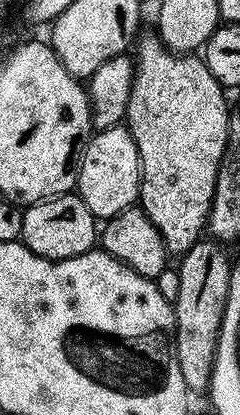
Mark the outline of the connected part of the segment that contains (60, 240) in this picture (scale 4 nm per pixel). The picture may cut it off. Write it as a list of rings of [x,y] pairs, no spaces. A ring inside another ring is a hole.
[[[75,192],[57,194],[24,207],[20,241],[47,260],[67,260],[71,256],[83,256],[98,245],[99,222]]]

